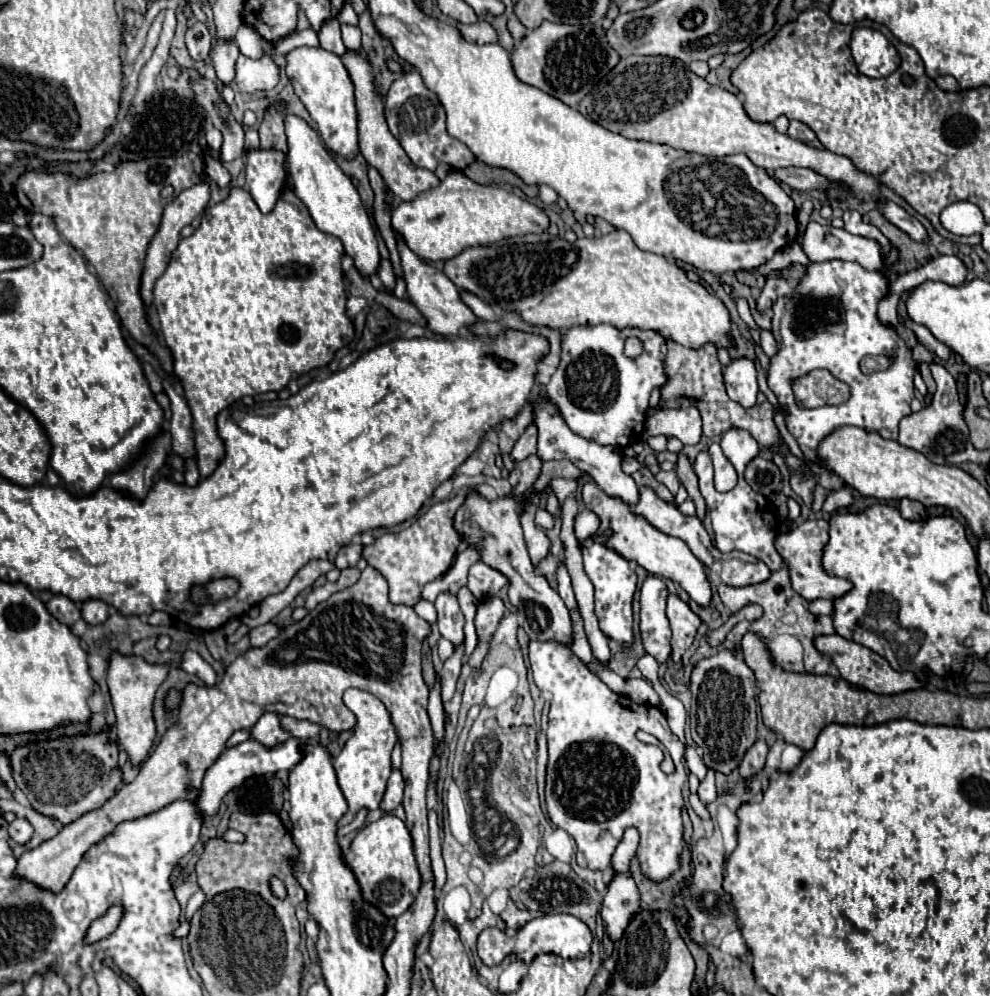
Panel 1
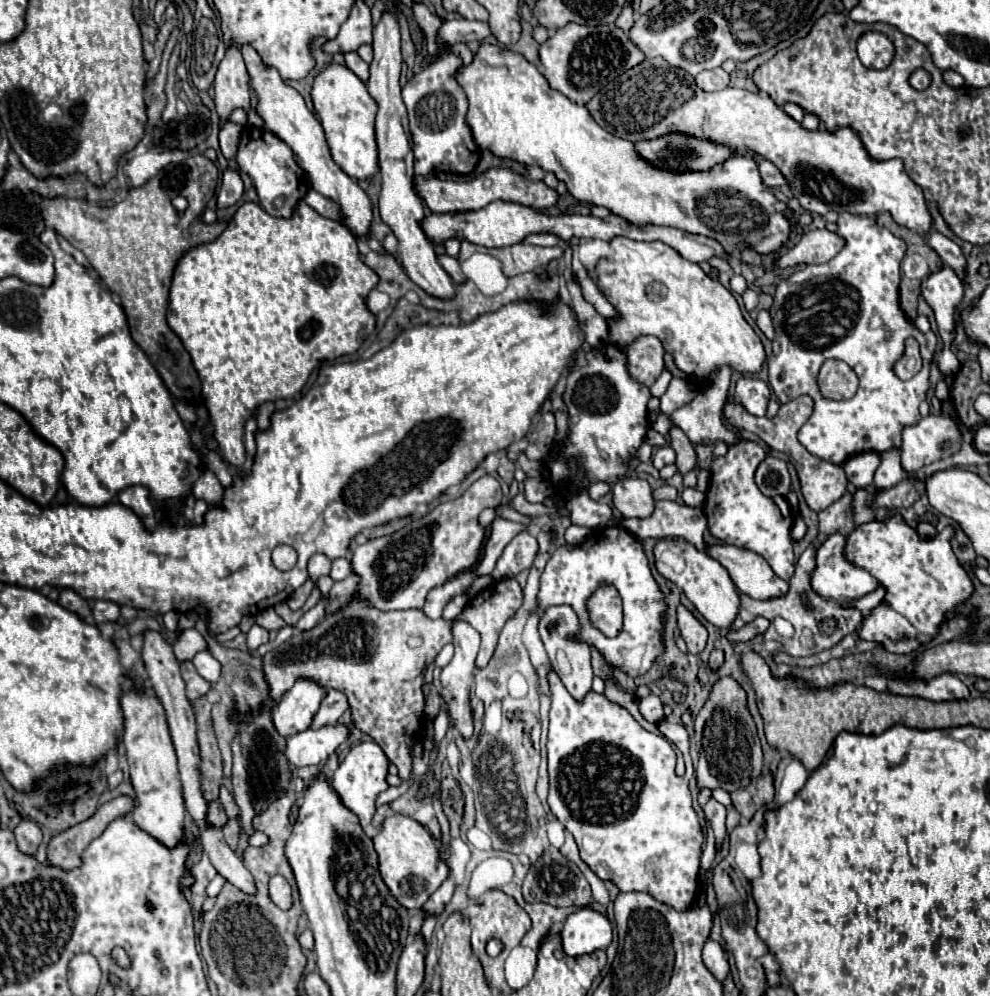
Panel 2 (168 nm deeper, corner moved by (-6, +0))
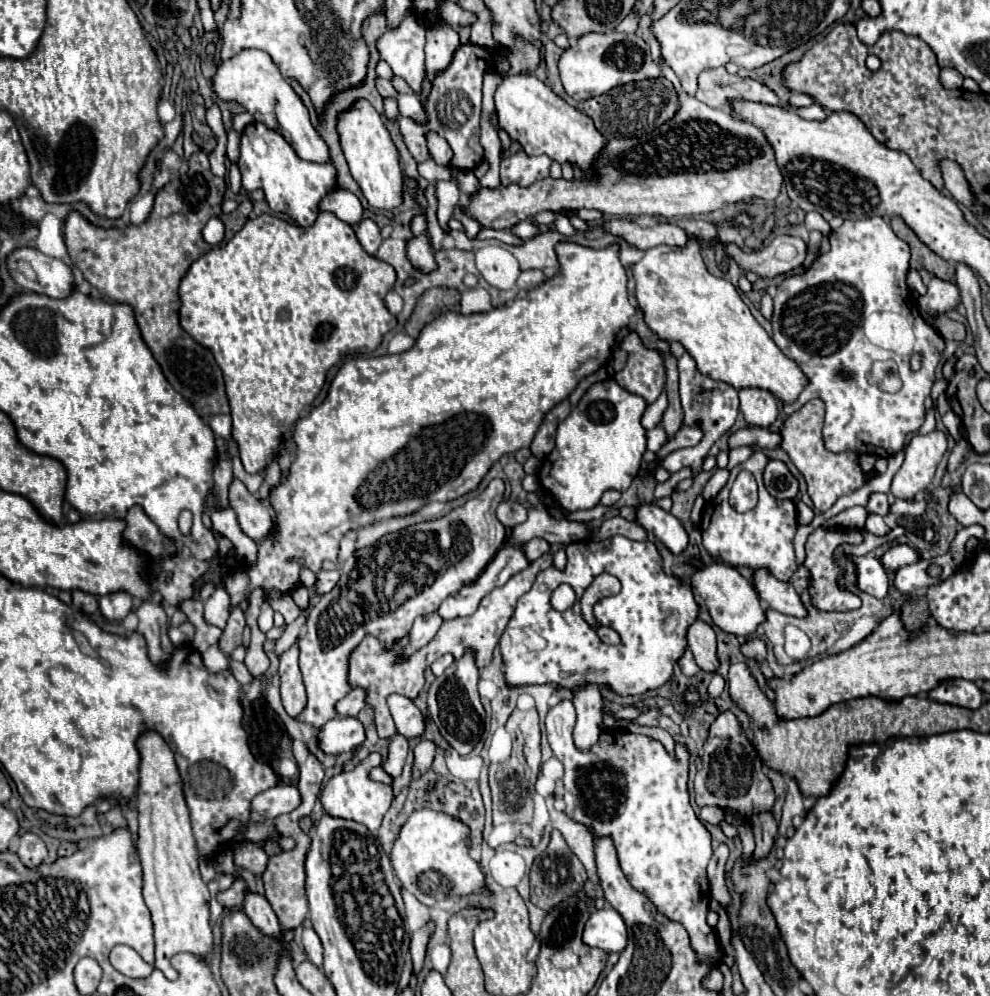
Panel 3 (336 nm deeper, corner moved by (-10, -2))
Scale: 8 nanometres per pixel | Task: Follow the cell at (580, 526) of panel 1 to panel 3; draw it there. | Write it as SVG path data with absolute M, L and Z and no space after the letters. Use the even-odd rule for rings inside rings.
M605 380L591 386L589 392L571 410L571 414L559 424L555 448L543 460L539 480L567 512L595 508L605 490L625 492L631 486L633 478L641 468L641 456L645 452L645 428L641 426L641 416L645 408L647 404L645 400L641 400L641 396L633 396L631 392L625 392L615 380Z

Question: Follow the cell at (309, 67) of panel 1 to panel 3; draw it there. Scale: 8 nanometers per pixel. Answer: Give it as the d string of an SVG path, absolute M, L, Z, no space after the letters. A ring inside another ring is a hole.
M359 100L351 110L339 116L337 130L341 136L341 148L349 162L351 174L355 182L361 186L367 202L379 210L397 208L403 202L405 174L401 168L401 156L377 110L367 100Z

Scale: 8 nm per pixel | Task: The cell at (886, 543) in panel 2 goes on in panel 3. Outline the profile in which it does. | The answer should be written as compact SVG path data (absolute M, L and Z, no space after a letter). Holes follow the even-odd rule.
M899 544L889 548L889 552L885 552L885 556L881 558L881 564L885 566L885 570L899 570L905 564L913 564L919 560L919 554L909 548L907 544Z

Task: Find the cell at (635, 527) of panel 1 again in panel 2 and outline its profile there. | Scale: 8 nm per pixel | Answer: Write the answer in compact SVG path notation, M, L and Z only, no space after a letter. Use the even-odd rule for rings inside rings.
M659 540L653 546L653 556L657 572L663 578L675 582L711 624L727 628L735 620L739 612L739 592L731 582L727 570L717 560L707 556L705 552L699 552L693 544L685 540Z

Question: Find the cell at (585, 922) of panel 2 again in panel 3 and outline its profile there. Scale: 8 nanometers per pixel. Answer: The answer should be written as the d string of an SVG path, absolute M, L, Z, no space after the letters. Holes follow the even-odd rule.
M613 908L595 910L585 924L585 944L609 952L623 952L627 946L627 926Z

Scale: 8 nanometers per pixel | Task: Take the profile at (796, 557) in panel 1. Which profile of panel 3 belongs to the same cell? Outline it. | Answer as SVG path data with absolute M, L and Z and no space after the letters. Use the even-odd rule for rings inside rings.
M873 556L855 558L859 570L859 588L879 600L885 600L889 594L889 576L883 564Z

